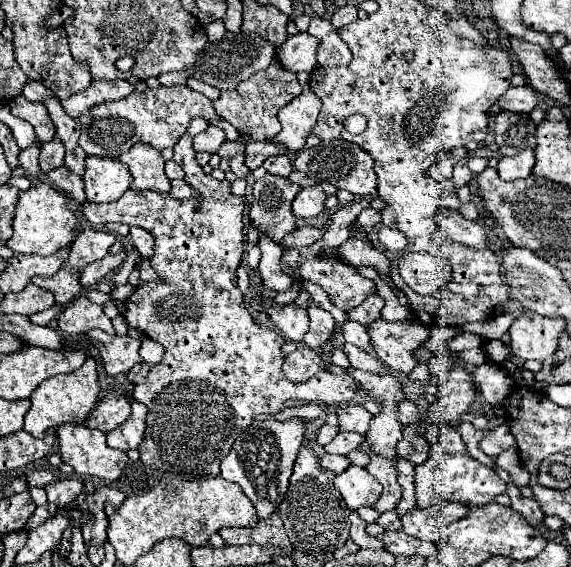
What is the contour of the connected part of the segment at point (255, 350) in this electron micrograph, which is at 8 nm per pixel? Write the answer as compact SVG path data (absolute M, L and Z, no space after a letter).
M193 119L187 133L177 141L177 145L173 147L175 155L173 159L183 167L185 171L185 181L195 187L199 193L201 193L201 199L185 199L185 201L179 201L179 199L173 199L169 193L159 193L159 191L133 191L129 189L119 201L115 203L105 203L105 205L93 205L97 209L89 211L89 221L91 223L109 223L109 221L117 221L117 223L129 223L129 225L139 225L143 229L147 229L149 233L153 233L155 237L155 253L153 253L153 269L157 273L157 281L149 281L149 283L143 283L139 285L131 297L125 301L125 321L129 327L133 329L139 329L145 337L161 343L165 347L165 355L161 359L159 365L137 365L135 369L129 371L129 381L135 385L133 387L133 397L135 401L147 405L147 431L145 431L145 441L139 445L139 453L141 453L141 461L145 467L151 467L151 469L161 469L161 471L171 471L171 473L181 473L181 475L191 475L191 477L213 477L213 475L219 475L219 465L221 461L225 459L225 455L229 453L231 445L235 443L235 439L251 425L253 417L255 415L261 415L261 413L271 413L271 411L281 411L283 409L283 403L287 399L303 399L307 403L329 403L329 405L339 405L341 401L351 401L355 395L357 395L357 383L353 381L353 377L349 377L347 373L345 375L333 375L329 371L321 371L317 373L313 379L305 381L305 383L293 383L293 381L287 381L285 375L281 373L281 365L283 365L283 359L285 355L281 353L281 345L285 343L285 339L273 331L273 329L267 329L263 325L257 325L249 311L245 309L243 305L243 293L237 289L237 267L241 265L241 255L243 255L243 207L245 207L245 199L239 197L239 195L233 195L231 193L231 181L223 179L223 181L217 181L215 177L207 175L196 161L196 151L193 149L193 137L197 133L203 133L208 127L209 123L205 119Z

